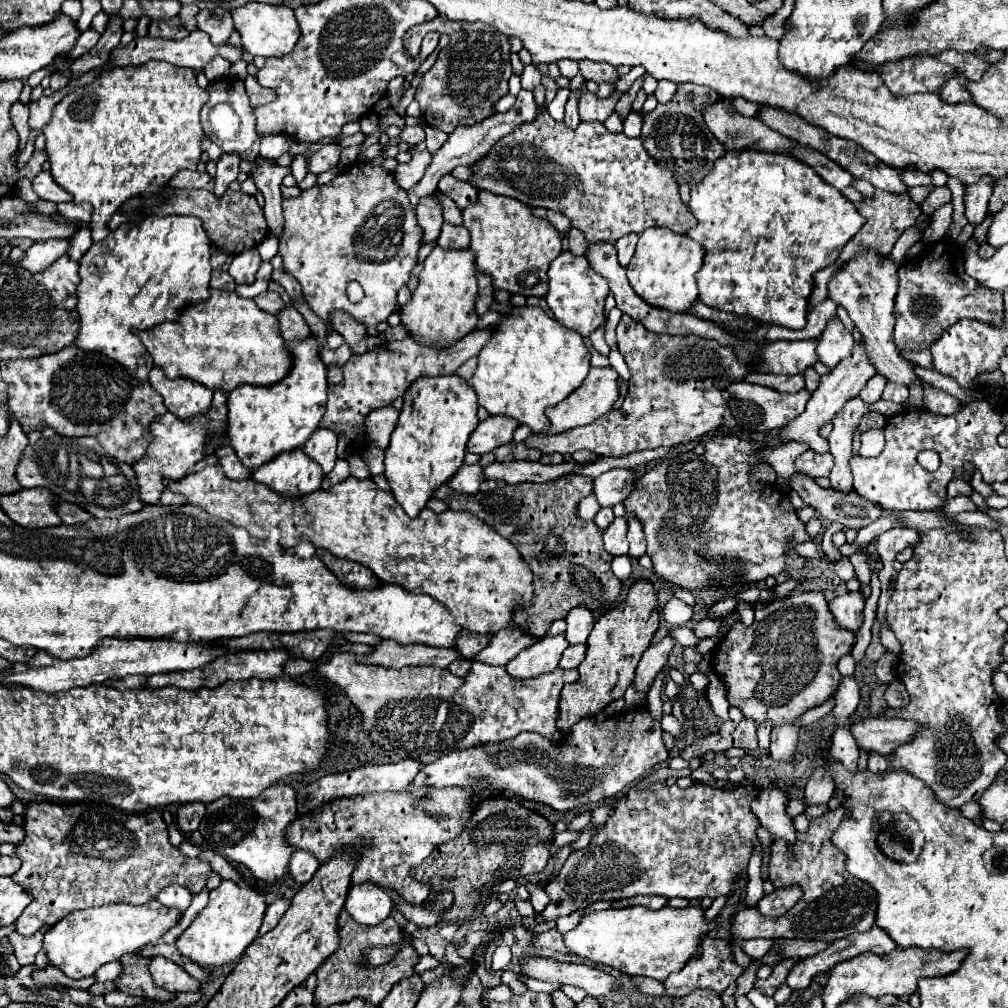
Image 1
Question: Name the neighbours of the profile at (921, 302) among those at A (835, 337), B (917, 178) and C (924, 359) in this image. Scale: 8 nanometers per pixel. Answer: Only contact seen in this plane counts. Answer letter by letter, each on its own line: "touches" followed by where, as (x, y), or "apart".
A: apart
B: apart
C: touches (918, 350)

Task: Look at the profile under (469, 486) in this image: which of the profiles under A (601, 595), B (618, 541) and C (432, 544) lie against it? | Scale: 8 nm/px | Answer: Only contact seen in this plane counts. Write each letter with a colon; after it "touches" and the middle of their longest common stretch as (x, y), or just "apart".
A: touches (460, 492)
B: apart
C: apart

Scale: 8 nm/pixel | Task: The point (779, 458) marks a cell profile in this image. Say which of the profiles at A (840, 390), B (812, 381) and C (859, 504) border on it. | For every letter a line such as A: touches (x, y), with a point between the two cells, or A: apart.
A: touches (800, 441)
B: apart
C: touches (791, 478)

